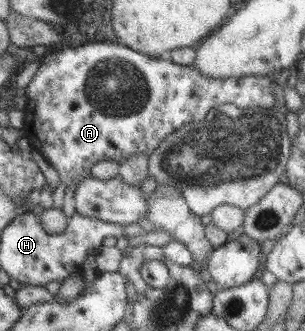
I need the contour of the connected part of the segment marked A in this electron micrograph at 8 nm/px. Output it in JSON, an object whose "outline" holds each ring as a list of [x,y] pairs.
{"outline":[[[92,42],[92,44],[82,44],[76,47],[63,47],[59,52],[46,54],[41,58],[38,71],[35,73],[26,90],[27,103],[25,105],[25,126],[24,126],[24,145],[27,149],[40,152],[45,159],[54,166],[59,172],[59,177],[70,186],[71,182],[81,181],[91,176],[92,165],[104,159],[110,159],[116,162],[122,162],[124,159],[140,154],[152,154],[152,151],[164,140],[169,134],[178,130],[187,122],[205,122],[208,111],[214,106],[224,104],[234,104],[237,109],[250,109],[254,107],[270,107],[274,106],[274,94],[272,94],[272,78],[270,75],[250,75],[243,77],[228,78],[210,78],[202,74],[196,67],[191,65],[176,64],[168,57],[150,58],[137,50],[132,50],[124,44],[110,44],[110,42]]]}

